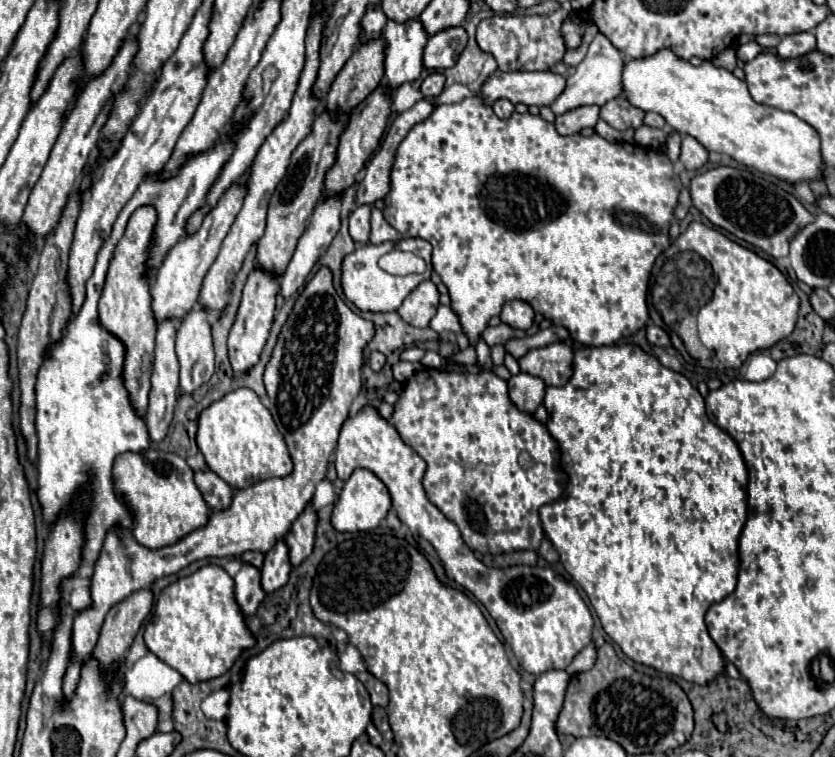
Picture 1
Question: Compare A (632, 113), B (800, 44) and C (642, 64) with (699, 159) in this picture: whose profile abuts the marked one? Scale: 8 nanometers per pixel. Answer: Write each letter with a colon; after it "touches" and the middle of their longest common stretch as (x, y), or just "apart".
A: apart
B: apart
C: touches (698, 141)

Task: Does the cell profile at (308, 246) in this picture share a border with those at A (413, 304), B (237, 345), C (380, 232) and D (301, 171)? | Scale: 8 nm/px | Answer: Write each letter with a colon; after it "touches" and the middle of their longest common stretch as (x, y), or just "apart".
A: apart
B: touches (278, 289)
C: apart
D: touches (299, 239)

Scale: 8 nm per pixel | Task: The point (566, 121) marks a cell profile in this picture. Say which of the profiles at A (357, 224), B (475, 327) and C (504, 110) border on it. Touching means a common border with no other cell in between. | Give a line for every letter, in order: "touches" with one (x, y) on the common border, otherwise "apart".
A: apart
B: touches (562, 134)
C: apart

